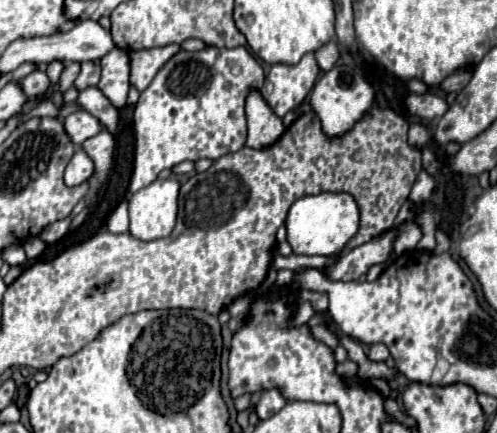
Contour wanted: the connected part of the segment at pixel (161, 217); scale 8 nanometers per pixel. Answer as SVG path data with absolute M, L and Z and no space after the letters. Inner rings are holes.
M155 179L129 199L129 233L141 241L167 237L177 219L177 179Z

